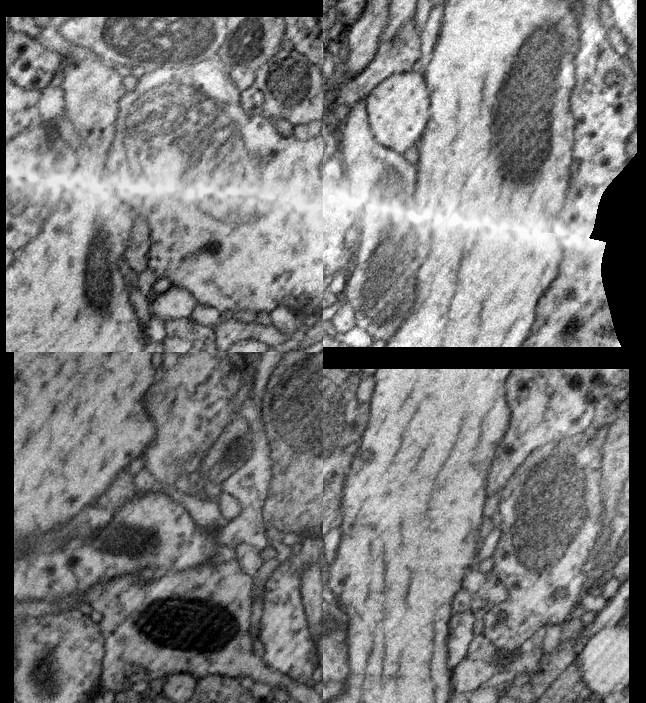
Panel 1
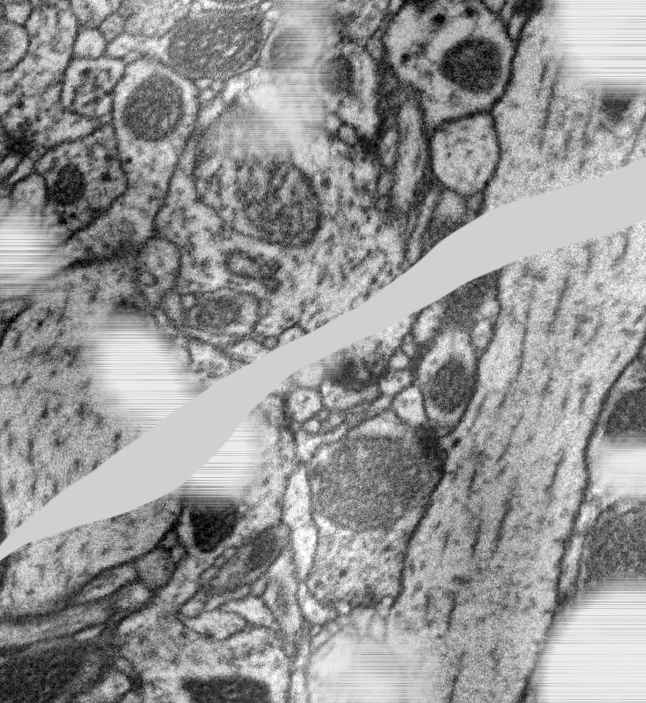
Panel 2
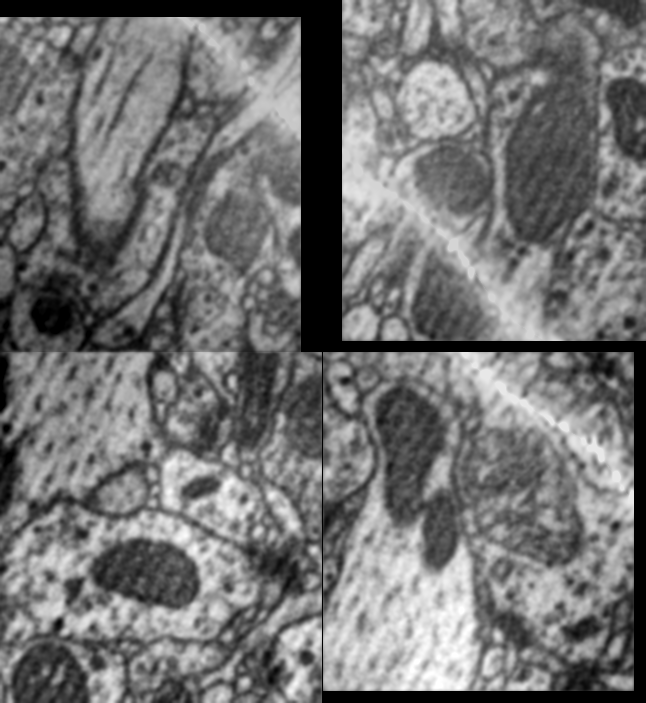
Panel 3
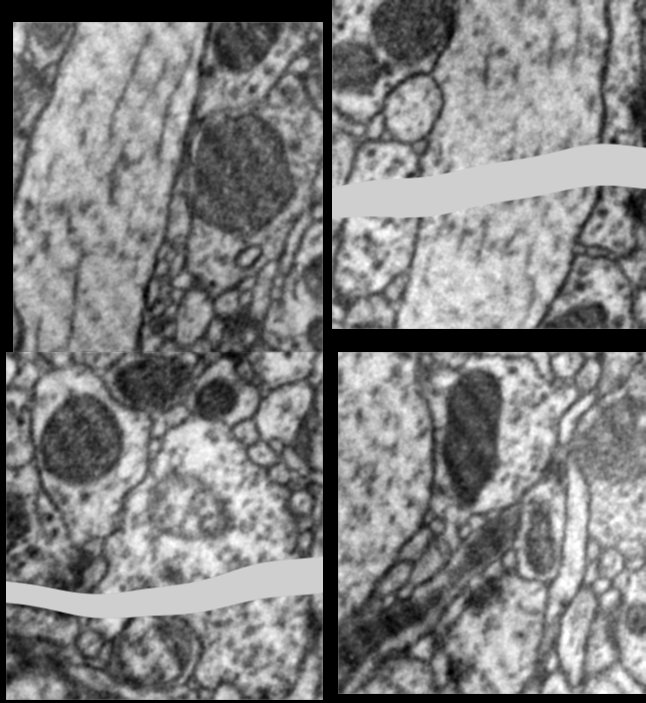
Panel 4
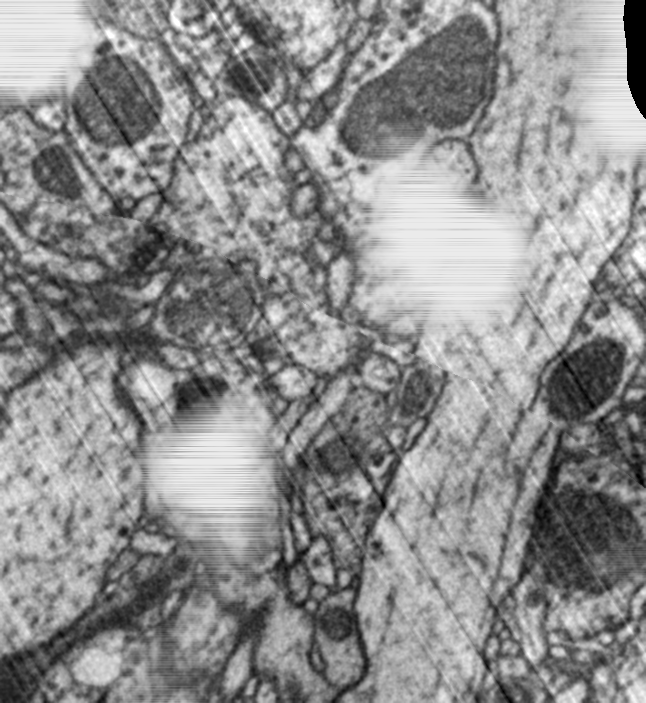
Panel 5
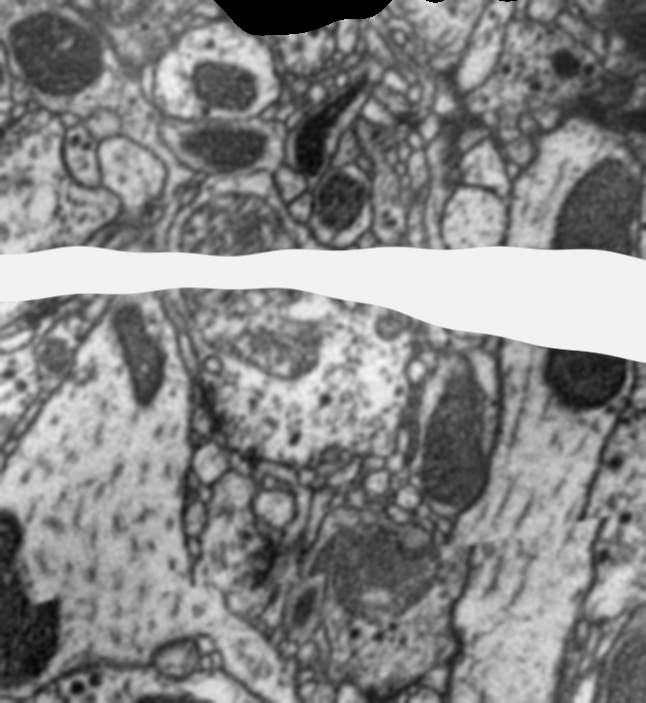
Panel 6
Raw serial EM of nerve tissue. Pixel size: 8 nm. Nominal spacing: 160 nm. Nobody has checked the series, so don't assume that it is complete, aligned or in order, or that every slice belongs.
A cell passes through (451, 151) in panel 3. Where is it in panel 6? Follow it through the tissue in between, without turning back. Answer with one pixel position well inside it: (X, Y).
(485, 365)

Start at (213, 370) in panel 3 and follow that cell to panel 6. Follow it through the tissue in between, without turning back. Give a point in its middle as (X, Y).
(279, 509)

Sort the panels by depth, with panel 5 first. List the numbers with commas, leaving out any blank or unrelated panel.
5, 4, 2, 1, 6, 3

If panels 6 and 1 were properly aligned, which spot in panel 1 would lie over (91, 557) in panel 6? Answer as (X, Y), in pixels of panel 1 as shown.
(57, 391)

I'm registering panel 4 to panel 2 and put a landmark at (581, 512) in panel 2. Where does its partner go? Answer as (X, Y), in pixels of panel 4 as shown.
(193, 128)

